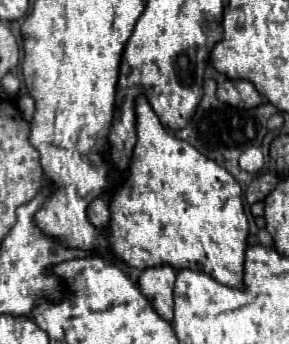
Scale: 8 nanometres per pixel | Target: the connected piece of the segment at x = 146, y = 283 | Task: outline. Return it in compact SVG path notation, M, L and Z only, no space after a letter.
M170 266L148 268L138 278L138 286L142 294L146 294L156 314L160 314L160 318L164 318L166 322L172 322L172 316L174 316L174 310L172 310L174 280L176 280L176 272Z

